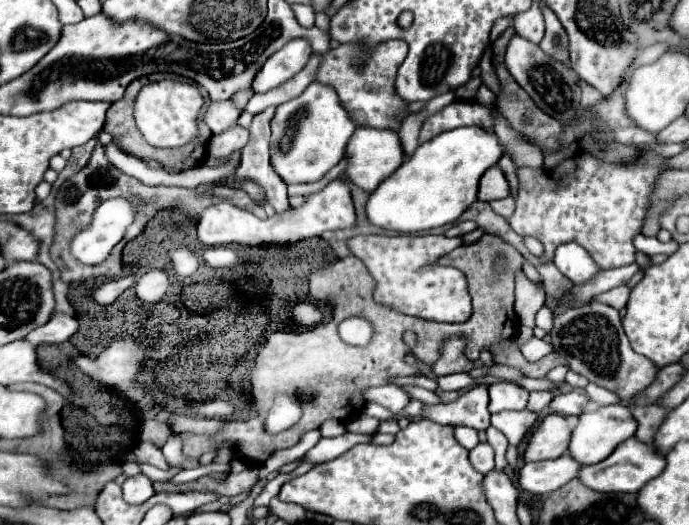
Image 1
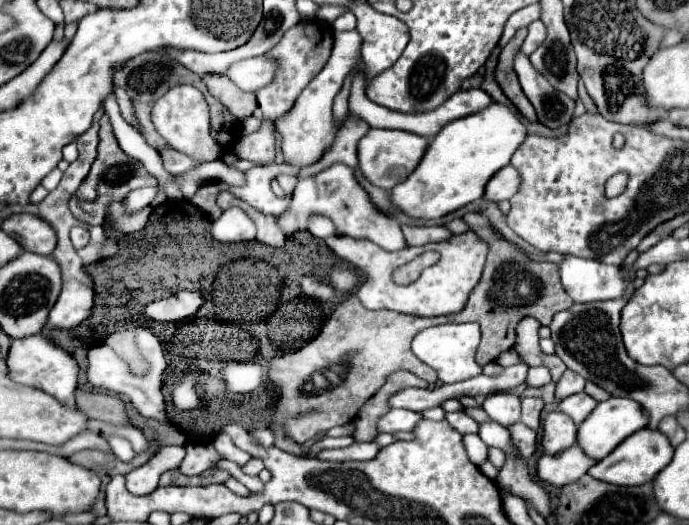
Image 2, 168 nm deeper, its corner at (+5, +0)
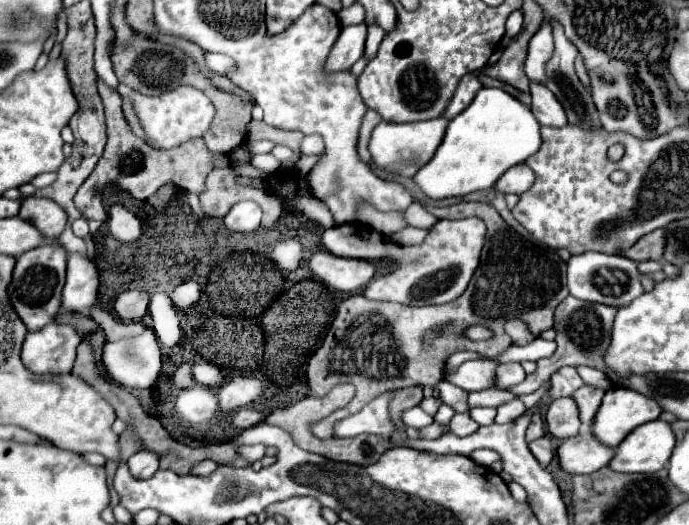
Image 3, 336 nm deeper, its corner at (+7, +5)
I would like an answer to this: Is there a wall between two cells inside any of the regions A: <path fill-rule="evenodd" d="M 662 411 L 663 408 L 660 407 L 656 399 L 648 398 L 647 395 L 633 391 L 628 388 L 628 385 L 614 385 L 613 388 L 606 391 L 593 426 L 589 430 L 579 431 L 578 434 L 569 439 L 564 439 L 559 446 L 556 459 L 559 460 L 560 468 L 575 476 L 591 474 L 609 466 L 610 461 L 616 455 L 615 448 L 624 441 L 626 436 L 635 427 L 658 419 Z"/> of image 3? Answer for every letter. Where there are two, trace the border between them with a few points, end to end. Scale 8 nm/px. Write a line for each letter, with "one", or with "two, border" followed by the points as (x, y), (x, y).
A: two, border (589, 429), (601, 442), (614, 448)

